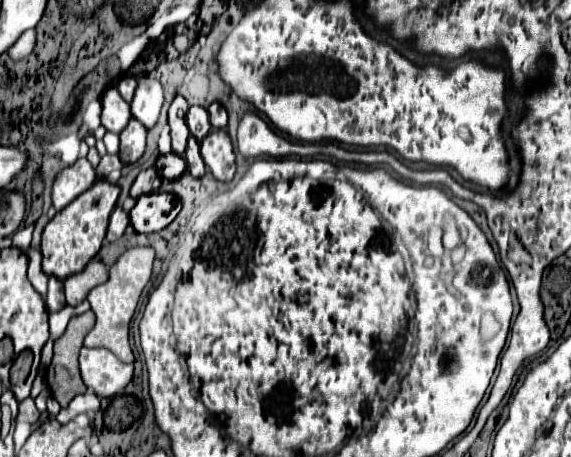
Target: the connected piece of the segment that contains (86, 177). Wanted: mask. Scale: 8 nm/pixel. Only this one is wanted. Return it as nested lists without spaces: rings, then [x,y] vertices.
[[[78,159],[74,165],[64,167],[52,185],[52,205],[56,211],[64,209],[68,203],[72,203],[80,193],[92,187],[96,181],[94,167],[88,163],[88,159]]]

